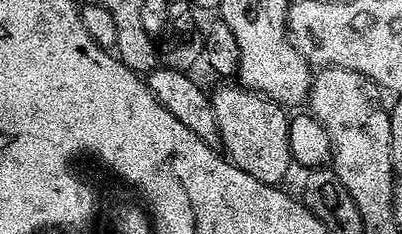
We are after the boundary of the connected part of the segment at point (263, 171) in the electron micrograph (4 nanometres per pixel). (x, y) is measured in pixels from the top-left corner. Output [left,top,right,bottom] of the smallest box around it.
[213,85,291,184]

